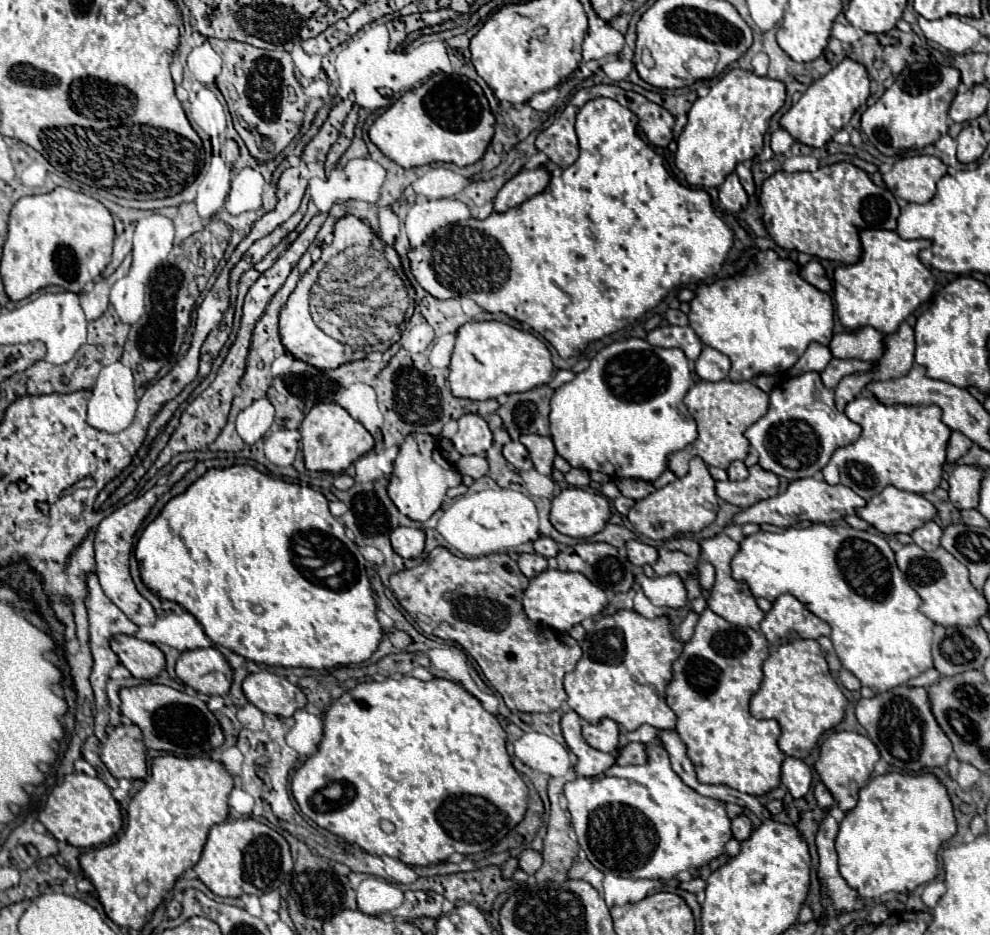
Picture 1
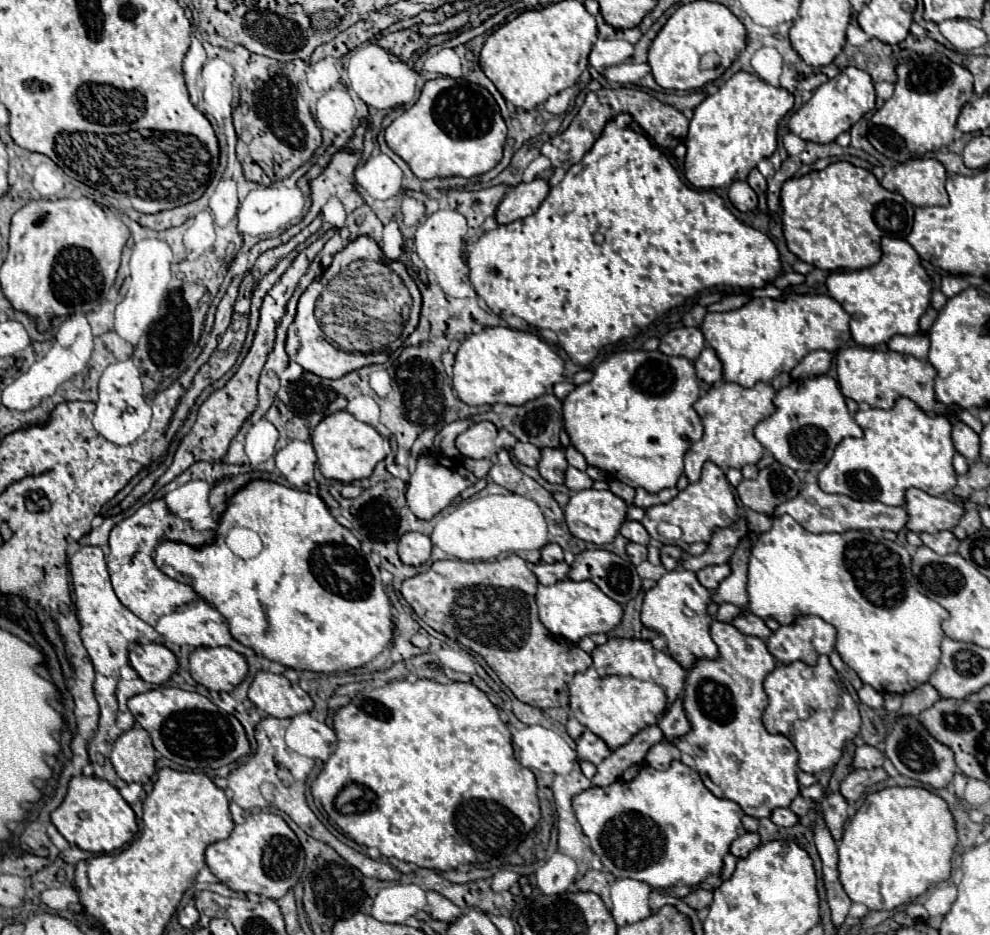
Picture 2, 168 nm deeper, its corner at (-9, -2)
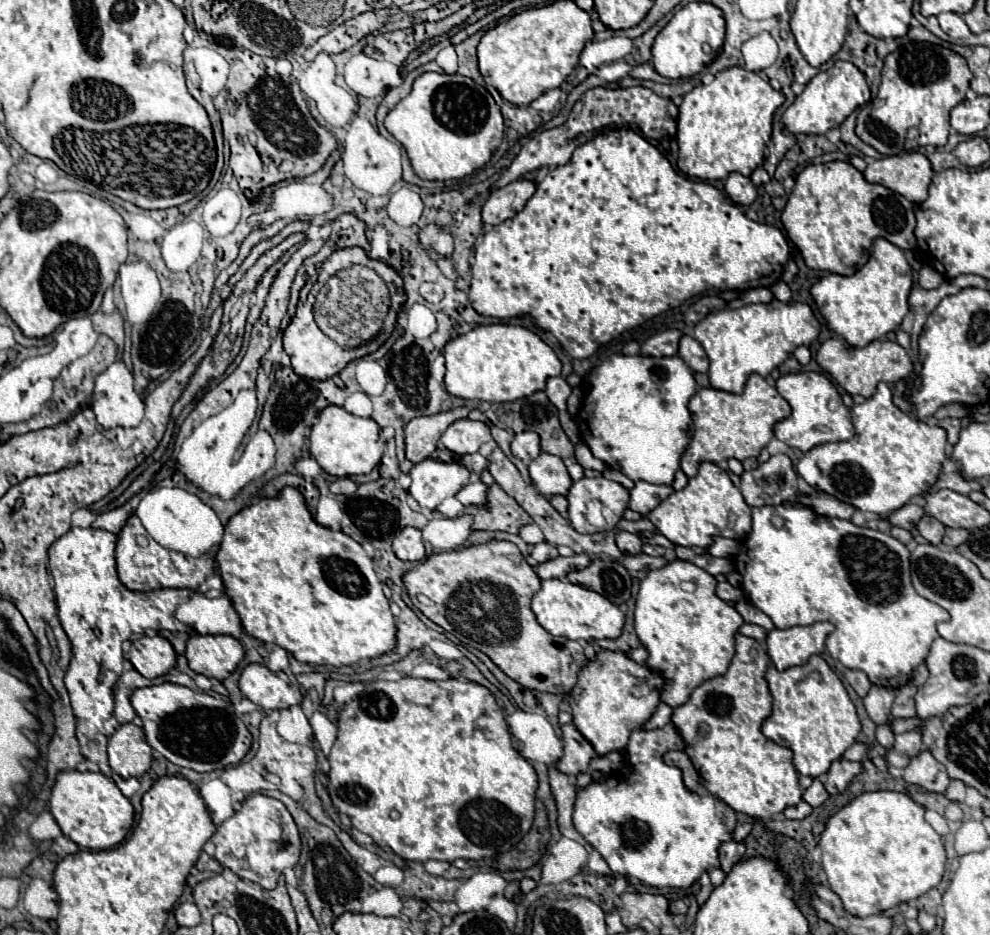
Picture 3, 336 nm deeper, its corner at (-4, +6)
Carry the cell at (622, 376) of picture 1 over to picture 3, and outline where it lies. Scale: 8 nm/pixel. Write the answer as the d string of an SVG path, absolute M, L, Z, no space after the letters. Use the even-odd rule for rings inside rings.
M614 353L586 373L584 387L586 393L580 409L582 415L578 415L578 427L592 455L604 461L610 469L624 473L632 481L640 479L654 485L672 485L674 473L680 469L680 457L694 433L688 401L696 391L696 381L686 361L678 355L648 357L640 353L638 355Z

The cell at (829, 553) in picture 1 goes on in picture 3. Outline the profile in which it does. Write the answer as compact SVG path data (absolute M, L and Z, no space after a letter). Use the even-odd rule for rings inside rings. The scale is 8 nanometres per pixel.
M766 505L762 509L752 509L752 533L748 535L748 539L742 545L740 553L734 557L734 567L742 575L742 591L744 591L744 595L760 611L764 611L774 621L774 625L778 629L788 629L788 627L794 627L794 625L812 625L816 621L830 621L836 629L826 639L828 653L834 659L838 659L844 667L864 671L868 675L870 683L880 685L880 687L888 687L888 689L898 689L898 687L902 687L902 685L906 685L910 681L912 671L920 663L924 663L926 653L928 653L932 641L938 637L936 623L942 621L942 619L950 619L950 615L946 613L946 609L942 609L940 605L924 599L912 587L912 581L910 581L910 553L908 553L908 549L906 549L904 543L900 543L898 539L894 539L890 533L882 533L882 531L868 529L868 527L858 527L852 521L824 519L824 517L820 517L816 521L816 515L812 511L808 511L808 509L804 509L804 507L794 507L794 505Z

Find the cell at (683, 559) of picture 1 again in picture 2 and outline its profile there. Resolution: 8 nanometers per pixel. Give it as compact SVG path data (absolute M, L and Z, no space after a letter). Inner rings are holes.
M663 545L661 547L661 563L667 571L673 571L677 567L677 559L683 555L683 551L675 545Z

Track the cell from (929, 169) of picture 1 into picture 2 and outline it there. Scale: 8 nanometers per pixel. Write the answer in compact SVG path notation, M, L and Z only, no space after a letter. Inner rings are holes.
M912 157L893 167L879 181L887 191L897 191L915 207L947 205L945 167L932 157Z

